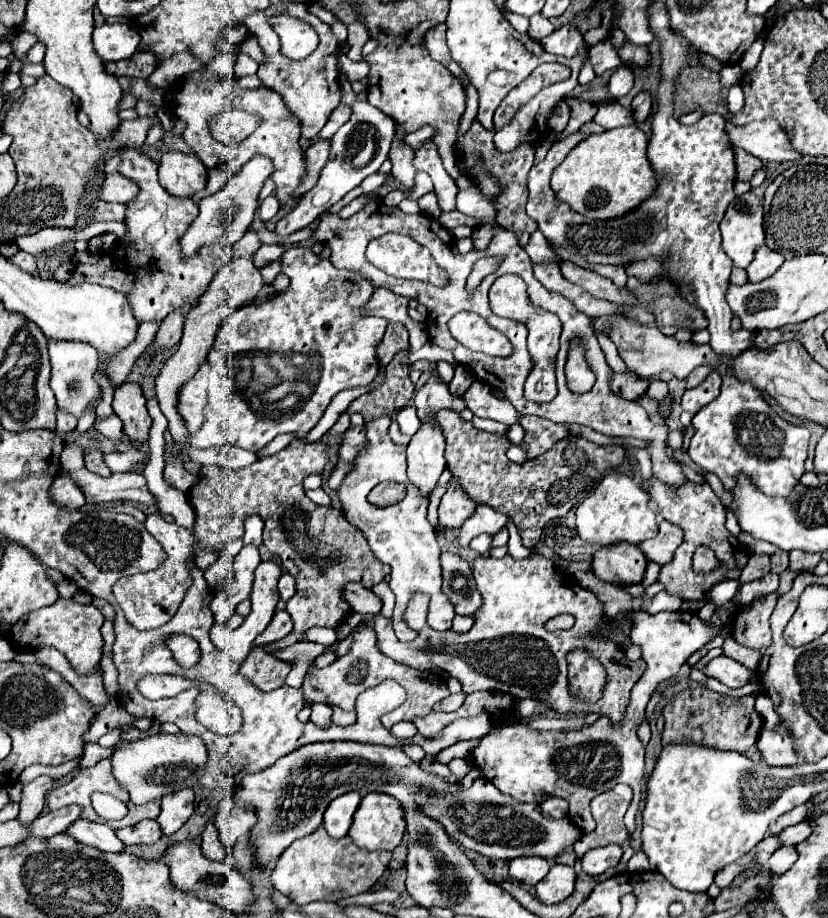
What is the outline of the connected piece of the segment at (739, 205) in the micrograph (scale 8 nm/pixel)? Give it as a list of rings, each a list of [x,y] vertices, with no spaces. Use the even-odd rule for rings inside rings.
[[[753,191],[733,199],[721,221],[721,233],[725,253],[737,267],[747,267],[755,251],[765,243],[763,203]]]

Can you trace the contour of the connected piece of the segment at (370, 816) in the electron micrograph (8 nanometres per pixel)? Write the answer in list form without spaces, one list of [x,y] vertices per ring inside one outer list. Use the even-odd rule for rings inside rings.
[[[367,793],[349,831],[349,837],[355,845],[367,851],[393,851],[405,833],[407,821],[403,815],[403,805],[385,793]]]

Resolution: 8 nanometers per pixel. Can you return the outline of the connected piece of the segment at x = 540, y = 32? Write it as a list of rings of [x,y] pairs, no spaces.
[[[541,13],[533,15],[531,17],[531,25],[529,25],[529,35],[535,39],[535,41],[541,41],[545,39],[547,35],[551,35],[555,31],[553,23],[549,19],[545,19]]]

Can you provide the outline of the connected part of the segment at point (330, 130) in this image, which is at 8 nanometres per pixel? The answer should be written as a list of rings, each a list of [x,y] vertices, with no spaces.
[[[339,105],[339,107],[331,113],[327,125],[319,131],[317,139],[331,139],[331,135],[335,135],[335,131],[337,131],[341,125],[345,125],[345,123],[349,121],[349,115],[351,115],[351,109]]]

